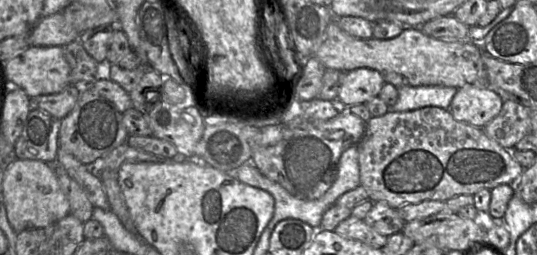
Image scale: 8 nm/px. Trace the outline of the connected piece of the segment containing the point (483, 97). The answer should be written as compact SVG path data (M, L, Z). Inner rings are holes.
M466 85L457 90L449 107L453 118L483 128L501 111L504 100L489 88Z

